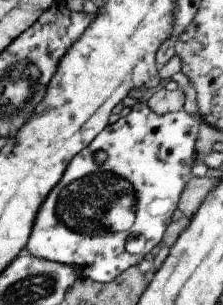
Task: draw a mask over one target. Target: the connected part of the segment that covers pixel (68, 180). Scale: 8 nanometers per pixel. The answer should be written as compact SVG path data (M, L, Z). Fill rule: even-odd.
M136 101L131 106L126 116L120 117L113 124L107 124L80 152L77 152L63 170L60 180L48 191L44 200L40 203L35 217L33 218L30 236L27 238L25 249L33 257L52 261L60 265L72 267L77 276L82 279L90 279L97 283L107 283L116 278L117 274L124 272L127 268L136 266L140 260L150 257L156 250L156 244L161 241L164 229L170 221L170 215L176 209L176 202L187 180L191 177L192 162L195 160L195 140L198 127L202 123L199 116L189 115L187 112L178 111L175 113L156 114L146 106L145 102ZM98 150L106 152L106 161L101 166L94 164L94 153Z

